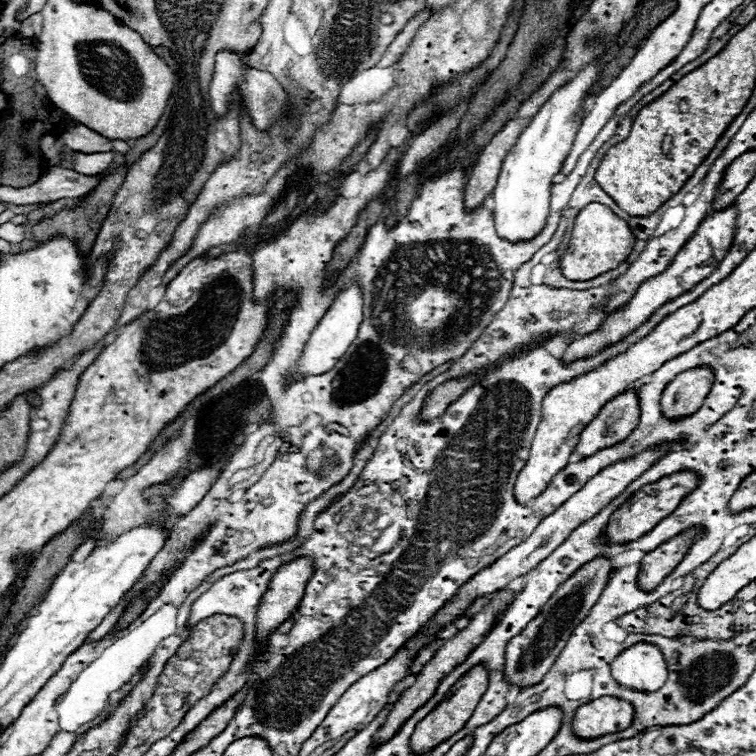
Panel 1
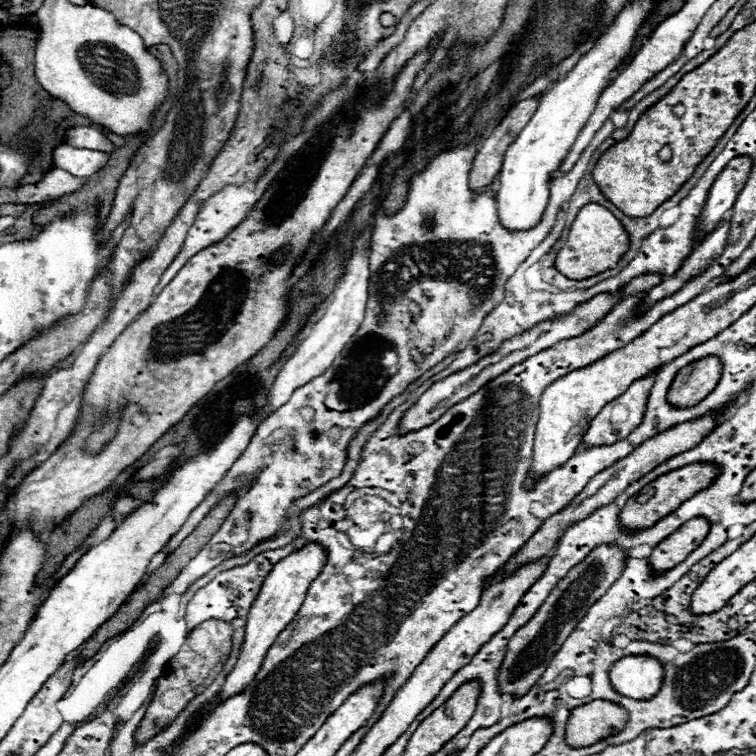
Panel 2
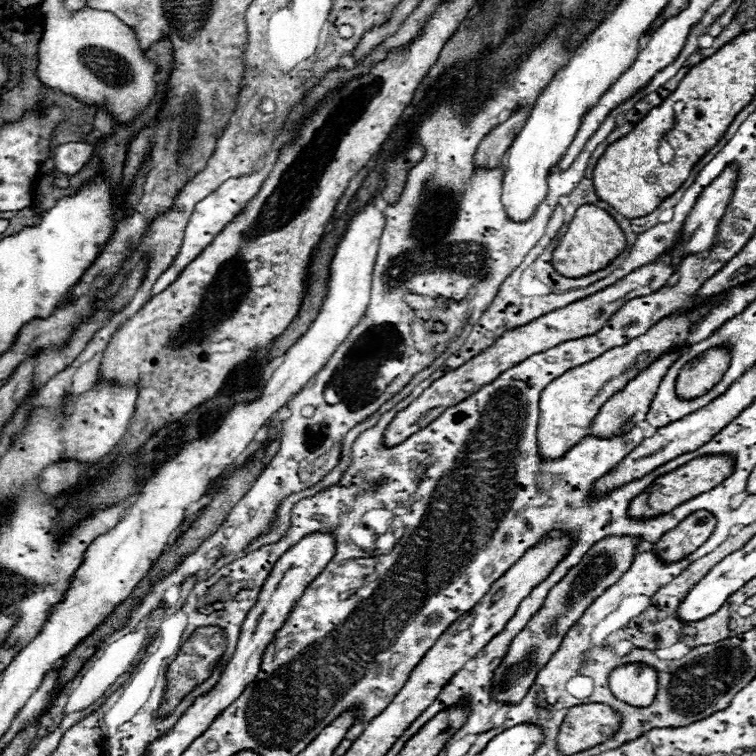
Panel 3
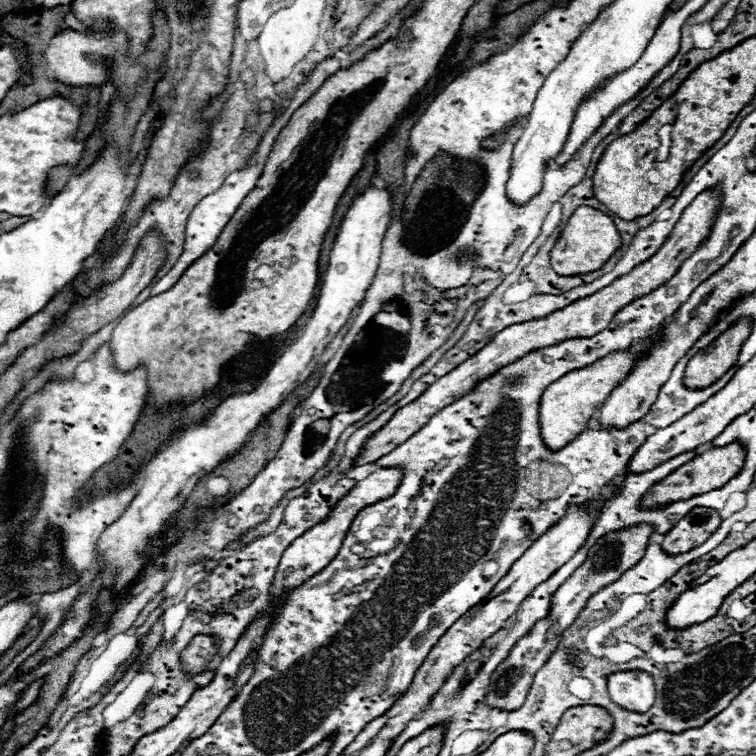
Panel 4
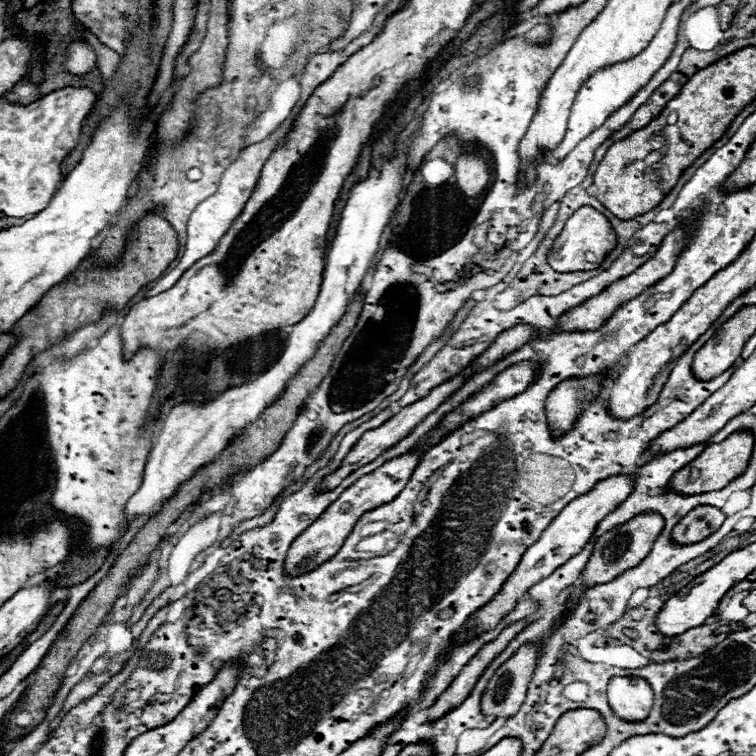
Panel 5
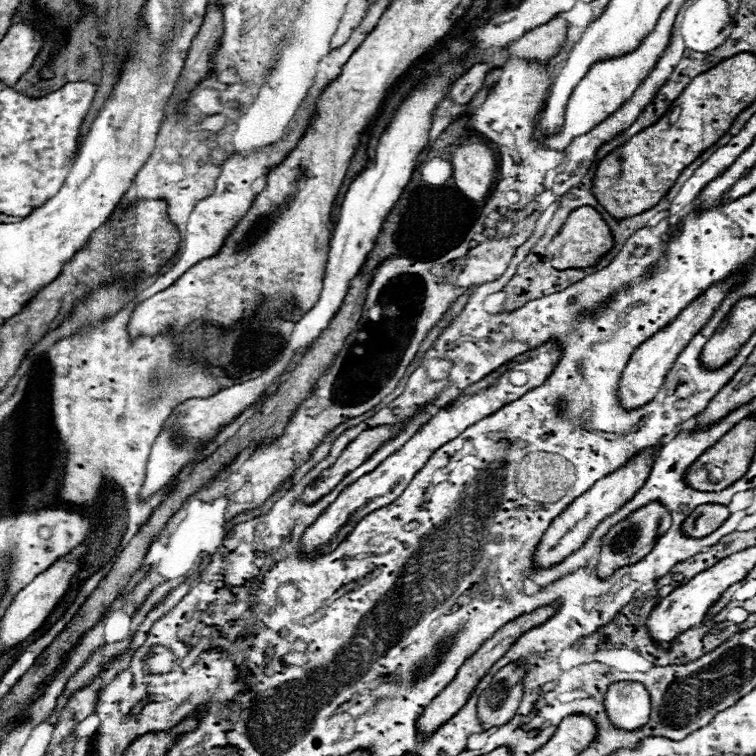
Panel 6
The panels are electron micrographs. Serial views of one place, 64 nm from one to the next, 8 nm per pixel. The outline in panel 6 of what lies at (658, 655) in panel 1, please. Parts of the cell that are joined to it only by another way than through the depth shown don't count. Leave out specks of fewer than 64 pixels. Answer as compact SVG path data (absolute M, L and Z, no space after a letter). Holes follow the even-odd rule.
M614 682L608 688L604 708L616 728L632 732L650 720L650 694L638 682Z

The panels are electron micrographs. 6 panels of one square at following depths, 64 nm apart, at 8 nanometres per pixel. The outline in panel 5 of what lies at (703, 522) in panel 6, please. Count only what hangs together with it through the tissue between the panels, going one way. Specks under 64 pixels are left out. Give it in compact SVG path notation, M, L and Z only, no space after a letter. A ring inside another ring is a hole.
M698 506L692 512L688 512L674 528L672 538L678 544L692 544L700 542L712 532L716 532L722 522L726 520L726 514L716 506Z

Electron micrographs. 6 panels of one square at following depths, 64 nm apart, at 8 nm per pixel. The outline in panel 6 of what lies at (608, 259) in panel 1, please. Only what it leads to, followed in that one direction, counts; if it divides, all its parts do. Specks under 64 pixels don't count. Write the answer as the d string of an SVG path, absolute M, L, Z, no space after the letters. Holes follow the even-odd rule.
M580 206L566 218L562 230L550 240L546 246L546 260L550 260L552 268L566 270L566 268L588 268L596 266L598 260L614 248L614 238L610 234L608 224L604 222L602 214L592 206Z

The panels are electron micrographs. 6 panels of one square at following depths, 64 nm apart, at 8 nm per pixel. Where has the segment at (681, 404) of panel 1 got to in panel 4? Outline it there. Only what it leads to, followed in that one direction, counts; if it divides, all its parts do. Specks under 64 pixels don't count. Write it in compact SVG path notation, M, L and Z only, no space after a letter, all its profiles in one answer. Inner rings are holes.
M742 318L722 332L710 346L694 354L684 372L684 384L688 388L706 388L726 374L738 360L742 342L752 330L752 320Z

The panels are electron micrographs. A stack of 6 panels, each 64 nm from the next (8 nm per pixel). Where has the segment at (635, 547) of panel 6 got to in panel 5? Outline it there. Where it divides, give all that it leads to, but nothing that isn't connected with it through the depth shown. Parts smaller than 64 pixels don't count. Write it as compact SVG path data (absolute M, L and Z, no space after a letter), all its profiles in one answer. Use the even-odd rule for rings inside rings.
M646 512L646 514L638 514L634 518L630 518L628 522L608 530L606 534L602 534L596 544L594 544L594 552L590 556L588 566L582 572L582 582L586 586L594 586L594 584L604 584L614 580L618 574L622 574L628 568L638 566L650 552L652 544L656 542L656 538L660 536L664 528L664 518L658 512Z

